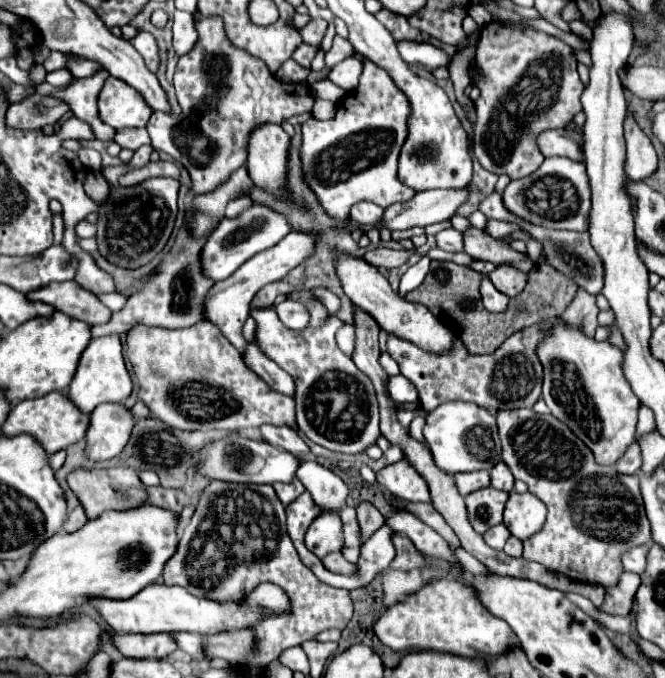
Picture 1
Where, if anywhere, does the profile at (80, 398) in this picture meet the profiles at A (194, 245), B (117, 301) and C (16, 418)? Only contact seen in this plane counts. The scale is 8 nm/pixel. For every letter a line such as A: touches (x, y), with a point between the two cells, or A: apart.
A: touches (105, 335)
B: apart
C: touches (75, 405)

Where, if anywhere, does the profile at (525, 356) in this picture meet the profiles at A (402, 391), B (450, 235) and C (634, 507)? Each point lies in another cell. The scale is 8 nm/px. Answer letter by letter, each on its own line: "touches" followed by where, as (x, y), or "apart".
A: touches (411, 383)
B: apart
C: touches (515, 408)

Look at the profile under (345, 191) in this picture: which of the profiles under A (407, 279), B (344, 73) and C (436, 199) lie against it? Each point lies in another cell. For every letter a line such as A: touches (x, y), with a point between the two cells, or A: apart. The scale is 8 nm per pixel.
A: apart
B: touches (360, 76)
C: touches (401, 201)

